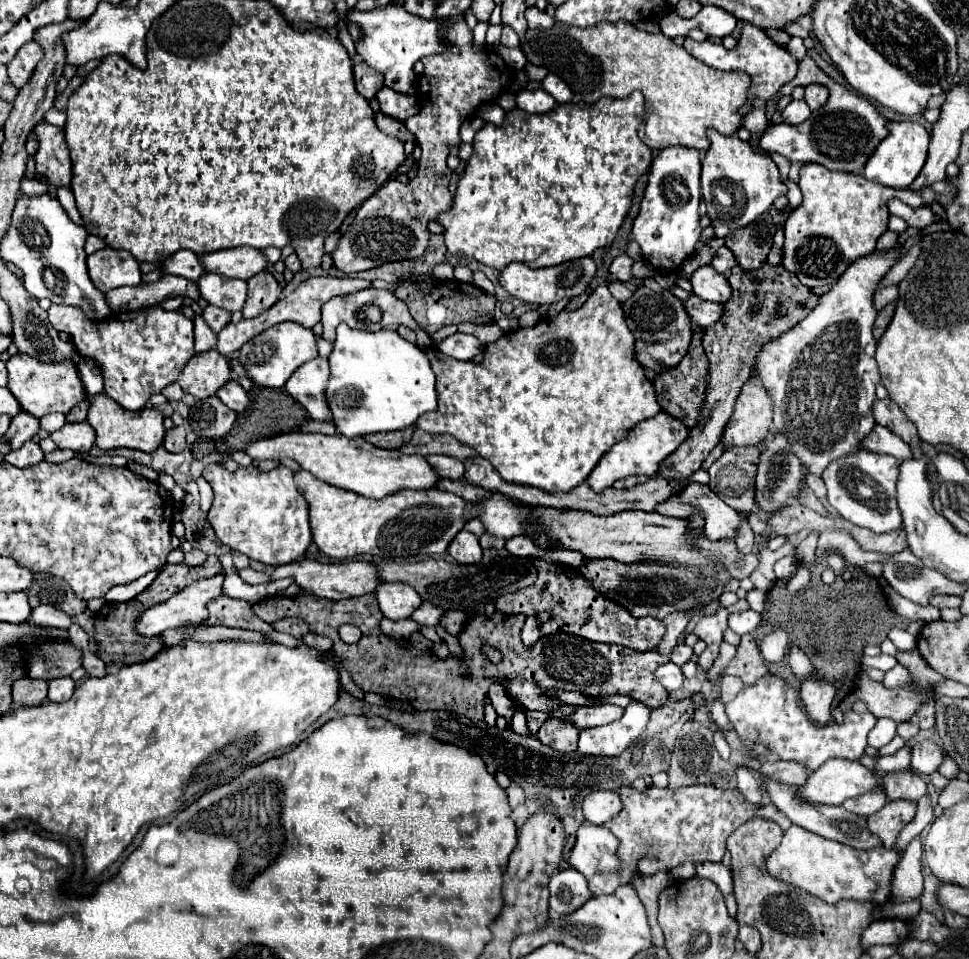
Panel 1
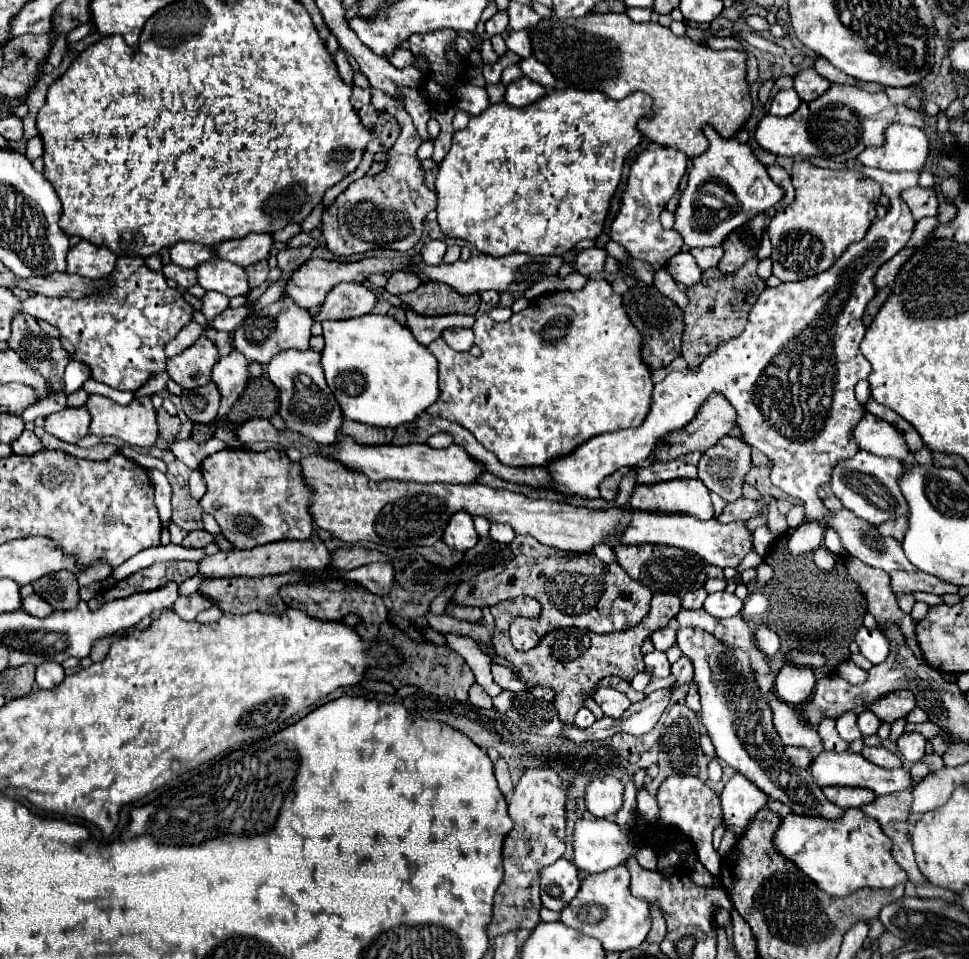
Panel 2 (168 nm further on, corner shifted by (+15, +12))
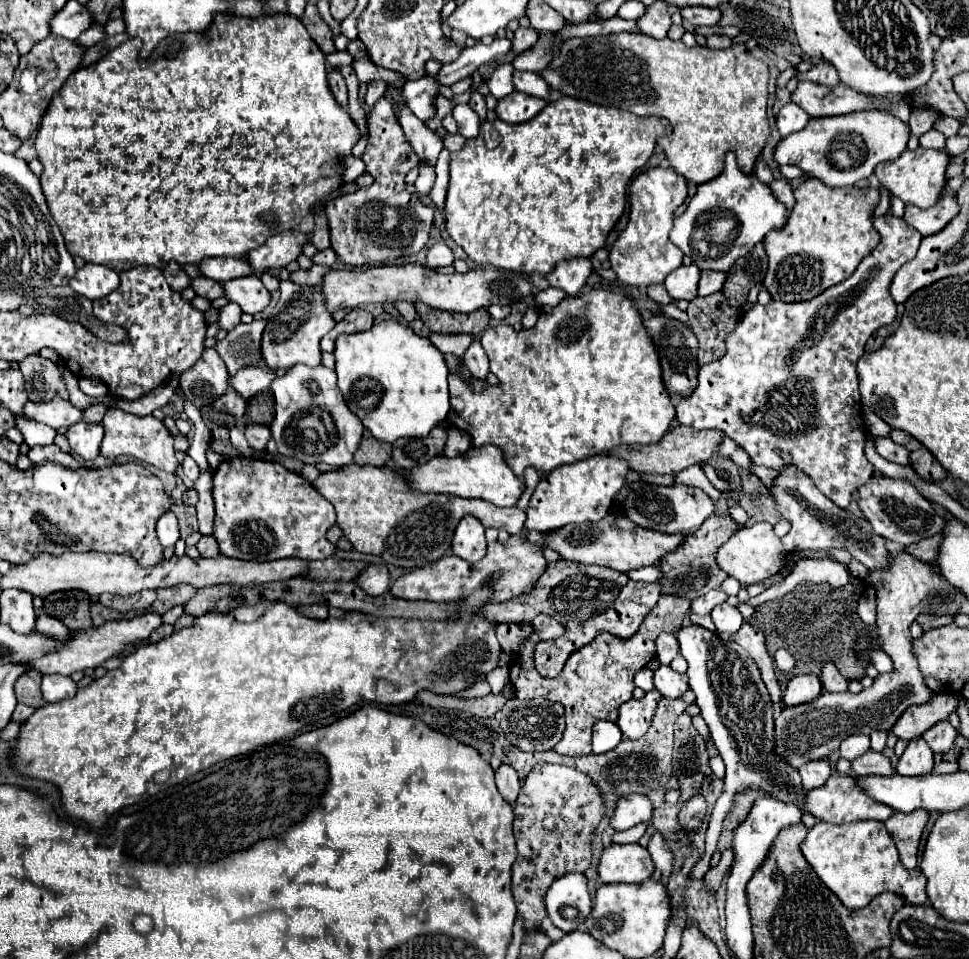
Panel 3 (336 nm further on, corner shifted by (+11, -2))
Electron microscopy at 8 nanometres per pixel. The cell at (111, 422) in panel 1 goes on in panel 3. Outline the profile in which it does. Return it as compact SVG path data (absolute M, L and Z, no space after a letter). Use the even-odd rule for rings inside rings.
M109 409L105 419L103 419L103 427L105 427L105 439L101 443L101 455L103 457L117 459L121 455L129 455L129 457L135 457L137 461L155 465L167 473L177 471L179 463L177 463L175 449L173 449L173 437L169 435L163 421L155 419L153 415L137 417L133 413L125 413L121 409Z

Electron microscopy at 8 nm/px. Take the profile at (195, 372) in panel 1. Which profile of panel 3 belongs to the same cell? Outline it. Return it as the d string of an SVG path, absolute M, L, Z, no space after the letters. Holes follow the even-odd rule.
M205 349L193 367L179 377L181 391L195 407L211 405L215 399L225 395L229 387L229 373L225 363L219 359L215 349Z

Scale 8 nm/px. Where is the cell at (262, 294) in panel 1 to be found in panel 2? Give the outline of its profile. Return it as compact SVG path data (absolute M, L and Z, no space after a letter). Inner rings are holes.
M259 261L259 263L245 267L245 273L247 273L247 279L249 279L249 291L253 291L255 287L259 287L267 279L269 265L267 265L267 261Z

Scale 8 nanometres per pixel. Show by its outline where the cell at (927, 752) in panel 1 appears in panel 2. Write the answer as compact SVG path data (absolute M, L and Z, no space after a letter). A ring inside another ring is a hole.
M903 733L897 741L899 745L899 751L903 755L903 759L911 761L911 763L917 763L923 759L925 755L925 747L927 747L927 739L919 733Z

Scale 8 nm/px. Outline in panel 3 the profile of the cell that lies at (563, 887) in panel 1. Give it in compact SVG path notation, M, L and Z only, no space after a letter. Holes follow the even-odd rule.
M563 875L547 891L547 913L555 927L563 933L575 931L591 913L591 897L587 889L587 877Z

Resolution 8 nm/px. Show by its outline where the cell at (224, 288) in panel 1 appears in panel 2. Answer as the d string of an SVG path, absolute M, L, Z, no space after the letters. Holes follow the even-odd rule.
M211 259L197 267L197 281L203 289L219 291L227 297L247 295L247 277L243 267L237 267L229 261Z

